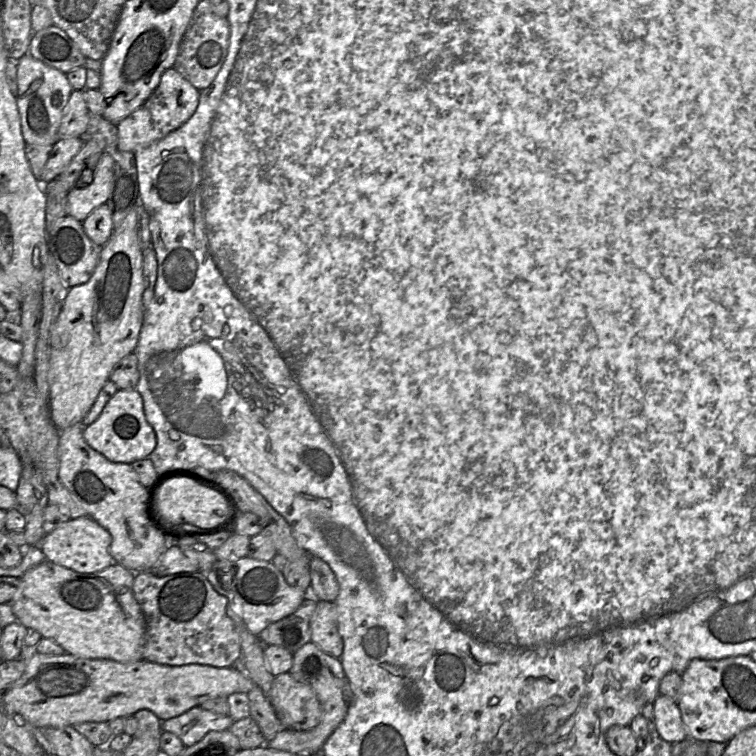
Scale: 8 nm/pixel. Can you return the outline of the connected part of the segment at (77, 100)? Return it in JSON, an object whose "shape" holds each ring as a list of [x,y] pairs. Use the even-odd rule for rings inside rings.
{"shape":[[[73,90],[64,108],[63,118],[58,129],[58,139],[83,138],[89,121],[83,91]]]}

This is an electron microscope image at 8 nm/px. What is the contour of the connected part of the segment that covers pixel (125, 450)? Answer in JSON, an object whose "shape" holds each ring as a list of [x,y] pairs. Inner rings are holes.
{"shape":[[[136,389],[118,390],[107,402],[100,416],[83,428],[85,442],[114,463],[132,464],[149,458],[156,447],[156,434],[144,413],[143,399]]]}

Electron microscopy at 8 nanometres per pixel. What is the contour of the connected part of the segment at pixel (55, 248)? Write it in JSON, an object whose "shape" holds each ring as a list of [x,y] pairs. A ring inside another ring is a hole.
{"shape":[[[69,215],[55,224],[48,235],[48,245],[59,276],[67,288],[90,279],[102,248],[85,234],[82,222]]]}

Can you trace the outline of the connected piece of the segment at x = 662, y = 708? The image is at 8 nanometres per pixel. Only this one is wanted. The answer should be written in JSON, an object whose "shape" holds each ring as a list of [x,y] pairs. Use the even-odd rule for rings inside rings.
{"shape":[[[659,694],[653,706],[656,727],[663,740],[673,745],[688,738],[681,712],[674,700]]]}

